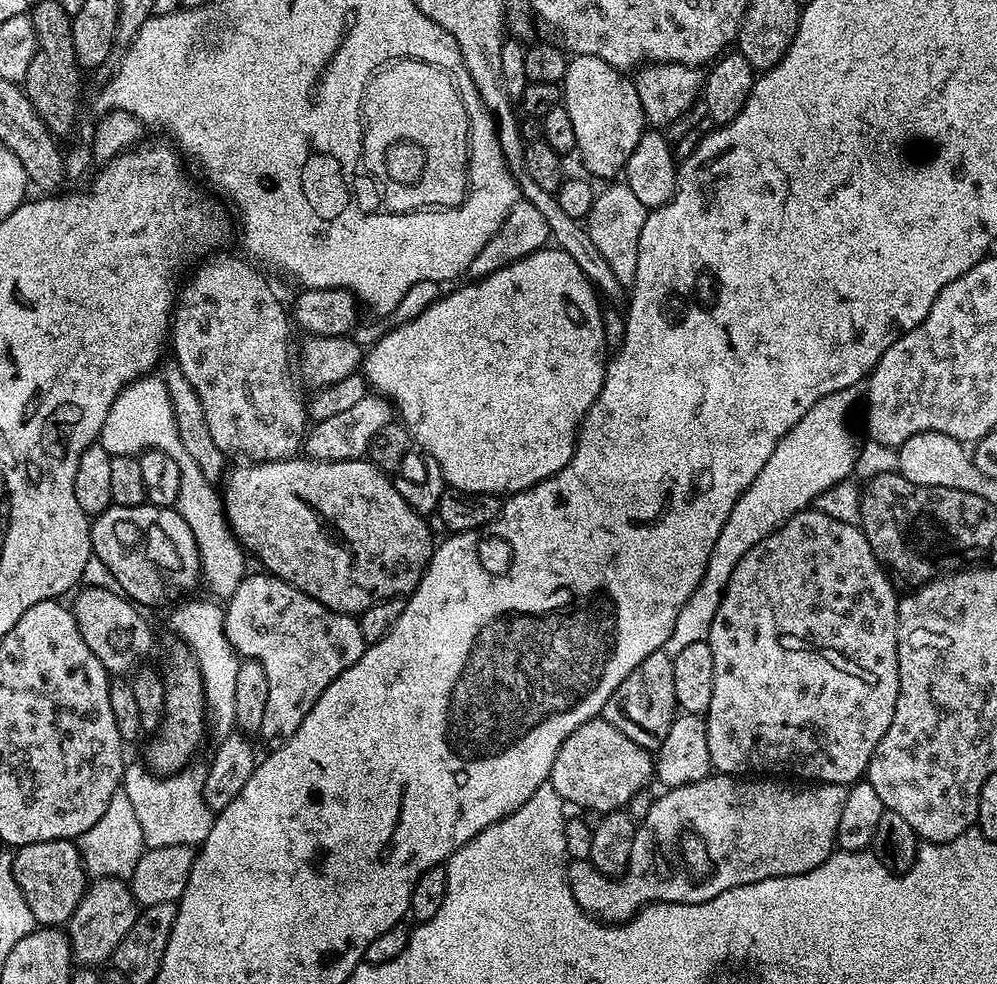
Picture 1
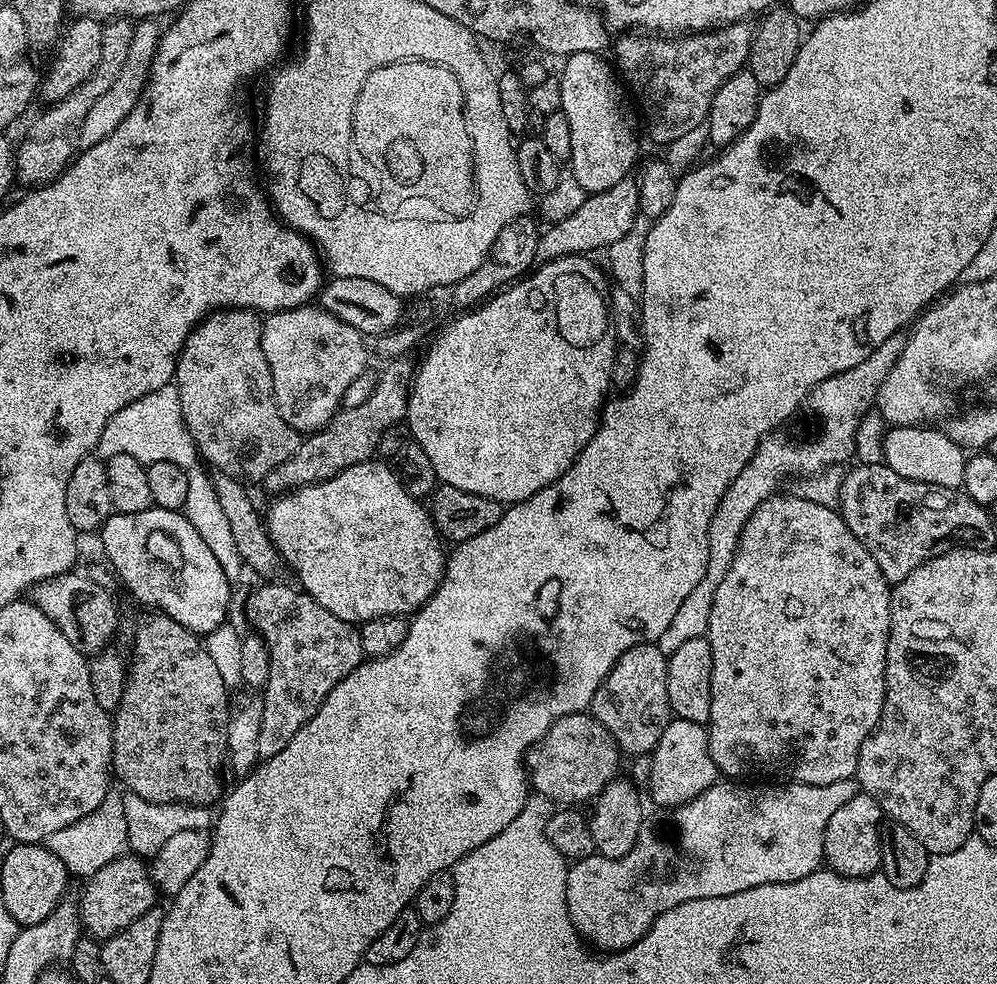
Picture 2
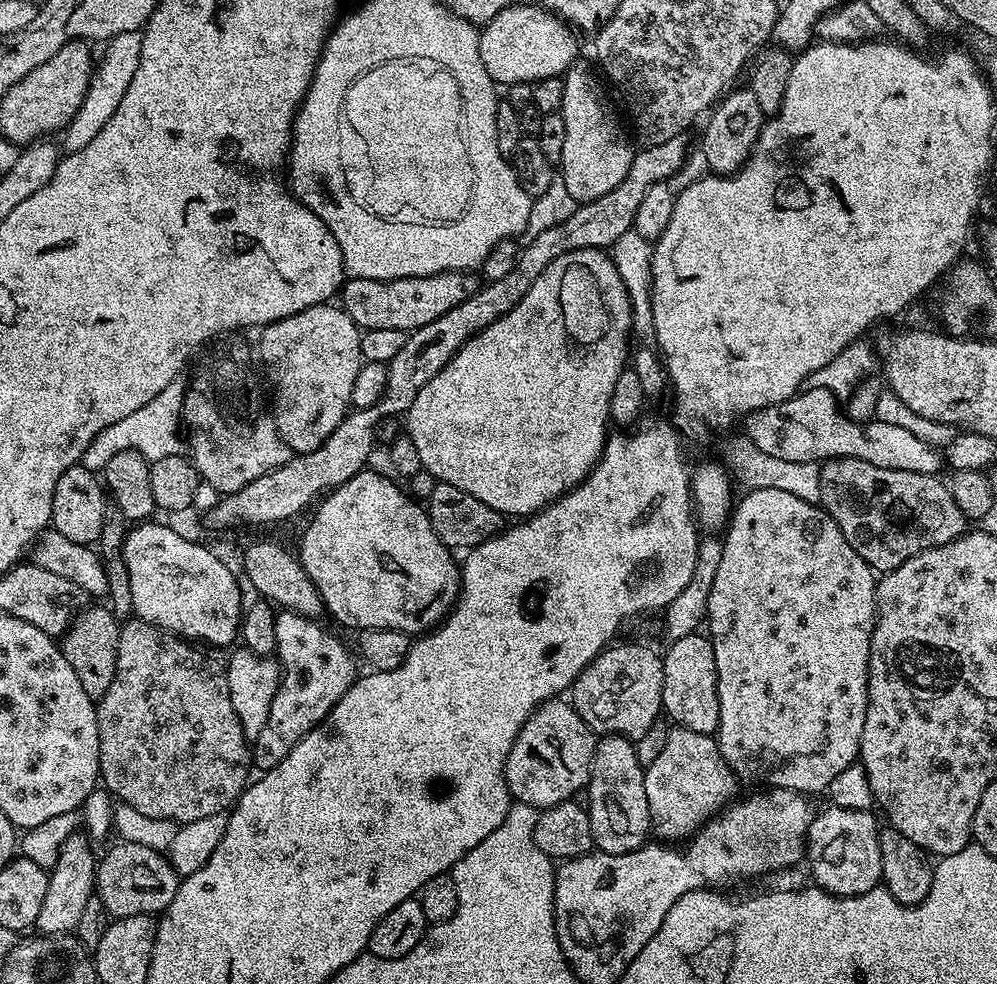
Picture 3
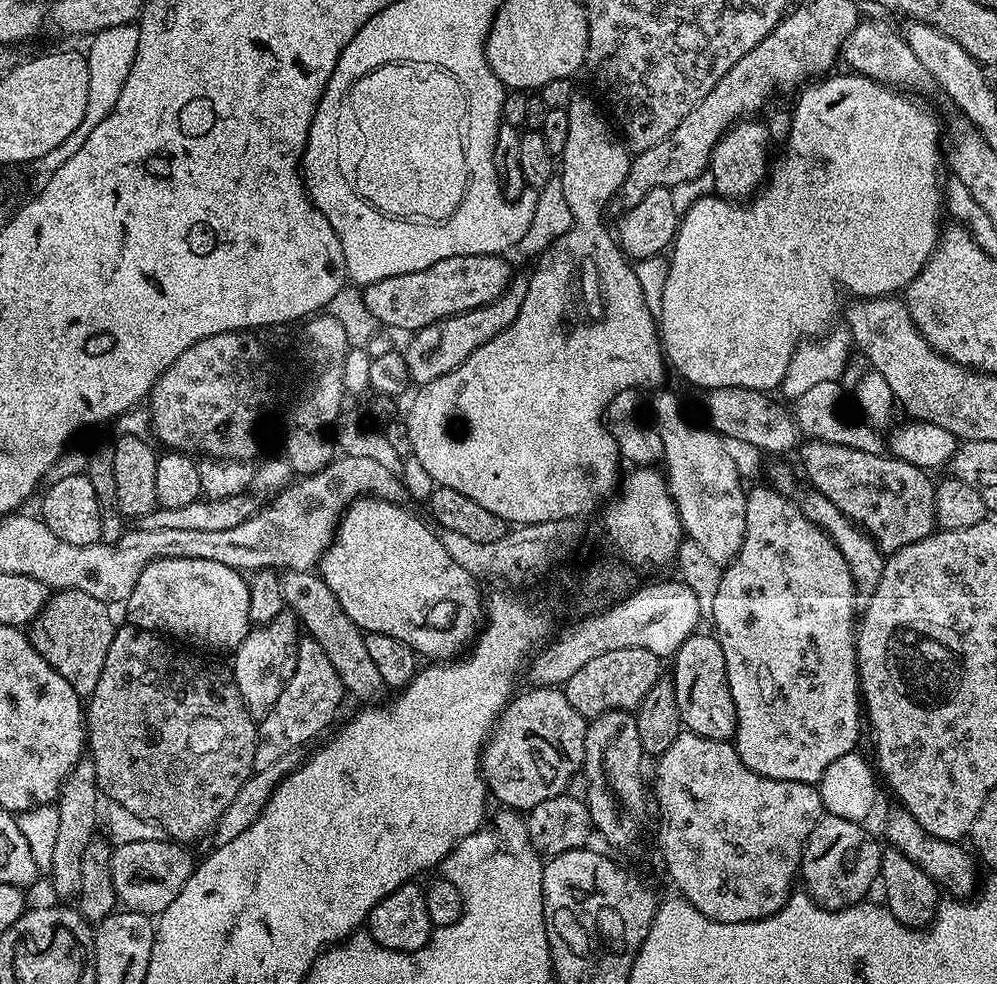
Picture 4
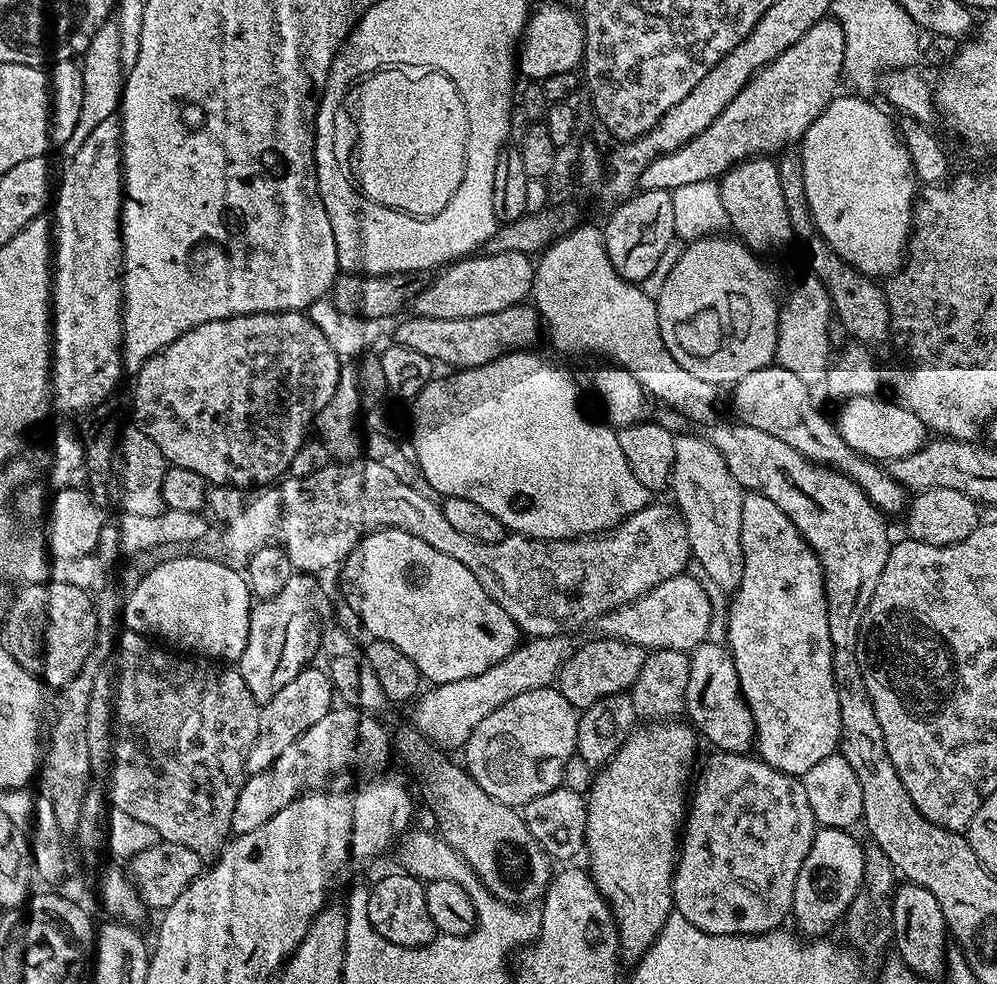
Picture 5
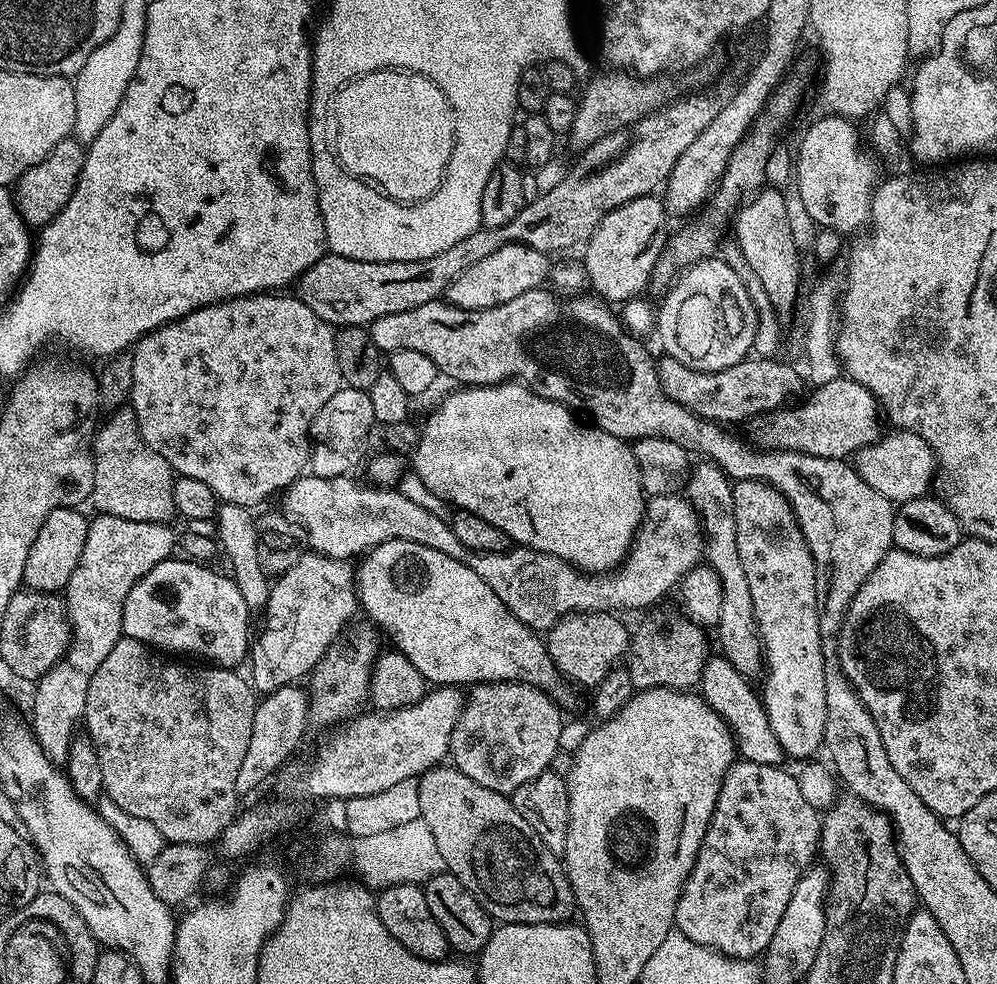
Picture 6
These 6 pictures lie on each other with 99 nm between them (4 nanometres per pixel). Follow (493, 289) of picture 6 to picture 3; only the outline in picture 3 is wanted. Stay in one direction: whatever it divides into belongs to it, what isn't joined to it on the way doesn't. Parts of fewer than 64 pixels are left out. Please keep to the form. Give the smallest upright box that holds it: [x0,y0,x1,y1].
[338,271,478,333]

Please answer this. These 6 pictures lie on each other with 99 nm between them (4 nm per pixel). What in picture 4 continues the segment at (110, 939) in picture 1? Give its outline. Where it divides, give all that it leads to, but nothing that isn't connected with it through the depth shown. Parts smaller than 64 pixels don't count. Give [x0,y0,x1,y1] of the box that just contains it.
[110,838,194,917]

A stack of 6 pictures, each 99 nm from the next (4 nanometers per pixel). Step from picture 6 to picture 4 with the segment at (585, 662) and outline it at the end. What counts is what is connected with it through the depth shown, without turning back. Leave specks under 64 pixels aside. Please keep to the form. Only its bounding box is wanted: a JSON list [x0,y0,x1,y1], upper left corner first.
[562,650,661,718]

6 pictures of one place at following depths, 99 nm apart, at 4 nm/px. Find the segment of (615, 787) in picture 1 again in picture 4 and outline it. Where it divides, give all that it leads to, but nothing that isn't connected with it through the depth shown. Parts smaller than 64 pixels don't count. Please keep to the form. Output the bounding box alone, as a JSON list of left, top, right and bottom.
[480,686,586,810]

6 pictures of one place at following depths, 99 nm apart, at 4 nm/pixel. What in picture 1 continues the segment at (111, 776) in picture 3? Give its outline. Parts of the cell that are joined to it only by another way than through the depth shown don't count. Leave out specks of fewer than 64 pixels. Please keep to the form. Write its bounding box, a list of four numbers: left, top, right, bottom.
[143,643,208,774]

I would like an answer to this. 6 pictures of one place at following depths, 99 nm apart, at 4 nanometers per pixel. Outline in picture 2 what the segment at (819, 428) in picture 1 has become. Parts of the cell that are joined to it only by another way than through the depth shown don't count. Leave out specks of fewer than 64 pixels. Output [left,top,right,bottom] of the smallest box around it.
[658,330,907,656]

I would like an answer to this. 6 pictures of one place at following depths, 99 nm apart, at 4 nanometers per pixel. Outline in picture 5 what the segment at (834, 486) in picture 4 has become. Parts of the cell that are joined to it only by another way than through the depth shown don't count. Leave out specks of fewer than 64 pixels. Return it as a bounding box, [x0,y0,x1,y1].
[731,362,910,513]

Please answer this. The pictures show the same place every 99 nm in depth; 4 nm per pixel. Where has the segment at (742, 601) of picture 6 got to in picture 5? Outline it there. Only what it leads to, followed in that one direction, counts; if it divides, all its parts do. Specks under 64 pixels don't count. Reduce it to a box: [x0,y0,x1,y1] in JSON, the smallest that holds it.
[671,435,746,594]

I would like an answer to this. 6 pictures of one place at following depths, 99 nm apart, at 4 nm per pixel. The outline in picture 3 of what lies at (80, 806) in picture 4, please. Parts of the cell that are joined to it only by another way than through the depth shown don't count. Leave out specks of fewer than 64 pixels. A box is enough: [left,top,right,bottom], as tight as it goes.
[34,831,97,936]

